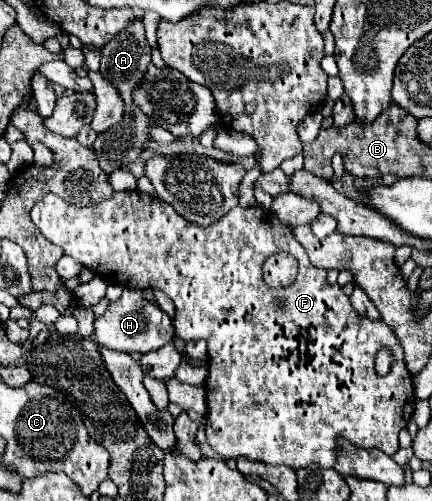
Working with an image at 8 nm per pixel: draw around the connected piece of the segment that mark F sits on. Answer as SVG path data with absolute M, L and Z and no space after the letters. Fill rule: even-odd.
M48 193L32 207L32 221L48 241L62 247L68 257L92 269L102 279L106 275L110 283L128 289L164 291L176 305L172 319L176 335L184 343L198 339L208 343L206 437L222 459L248 457L252 461L288 465L292 469L318 463L328 469L336 463L340 437L356 447L376 447L386 455L398 451L398 433L408 425L416 403L414 383L406 369L400 339L382 319L372 321L360 317L342 287L326 281L326 271L316 269L308 261L292 229L282 225L270 209L258 205L236 207L218 223L198 227L196 223L184 221L184 217L160 201L156 193L112 193L110 199L88 207L74 207L58 195ZM278 251L298 257L300 269L292 285L272 289L262 279L262 265ZM380 347L390 347L394 353L394 365L386 377L374 371L374 357Z

